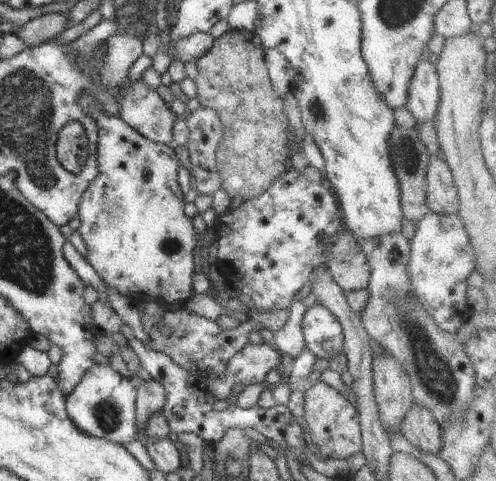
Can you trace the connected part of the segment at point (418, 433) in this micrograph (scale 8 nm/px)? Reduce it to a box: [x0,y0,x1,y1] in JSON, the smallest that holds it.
[399,401,442,455]

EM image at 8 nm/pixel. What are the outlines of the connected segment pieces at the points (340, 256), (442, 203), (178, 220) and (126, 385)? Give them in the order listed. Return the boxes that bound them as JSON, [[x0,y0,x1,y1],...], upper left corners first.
[[327,233,369,292],[425,155,458,216],[77,92,198,307],[65,364,137,445]]

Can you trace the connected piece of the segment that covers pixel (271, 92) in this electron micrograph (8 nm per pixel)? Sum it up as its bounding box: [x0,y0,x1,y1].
[194,29,292,200]

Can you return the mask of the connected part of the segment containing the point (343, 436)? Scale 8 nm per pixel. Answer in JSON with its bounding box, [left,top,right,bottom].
[303,381,362,458]

